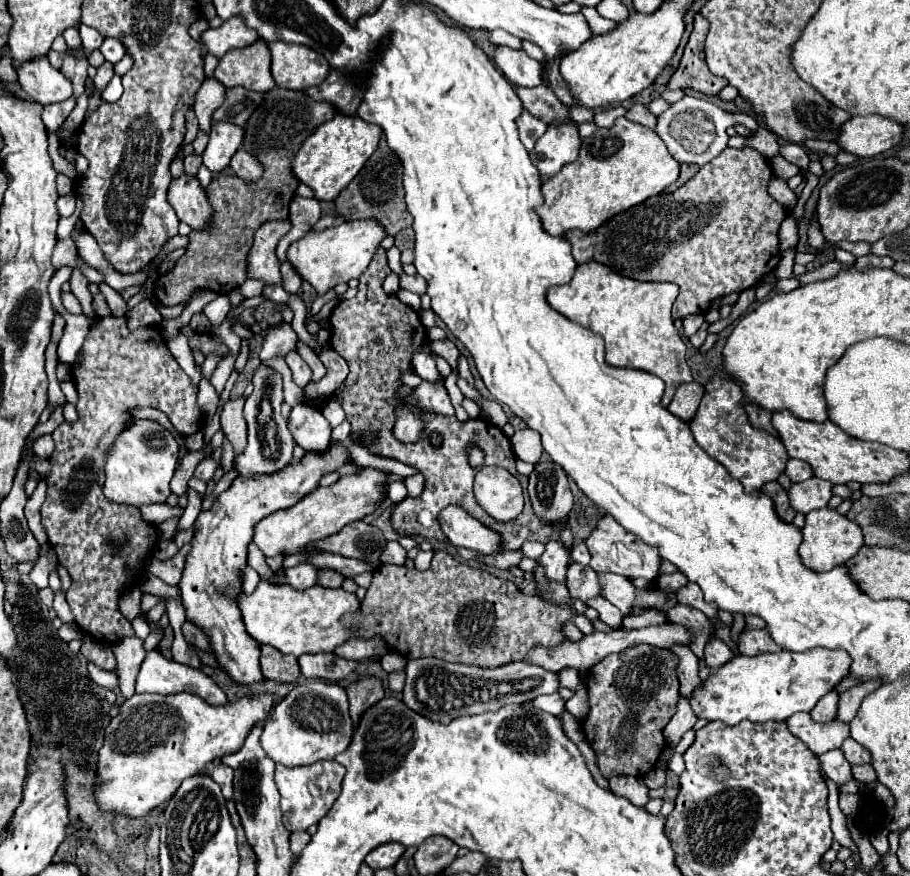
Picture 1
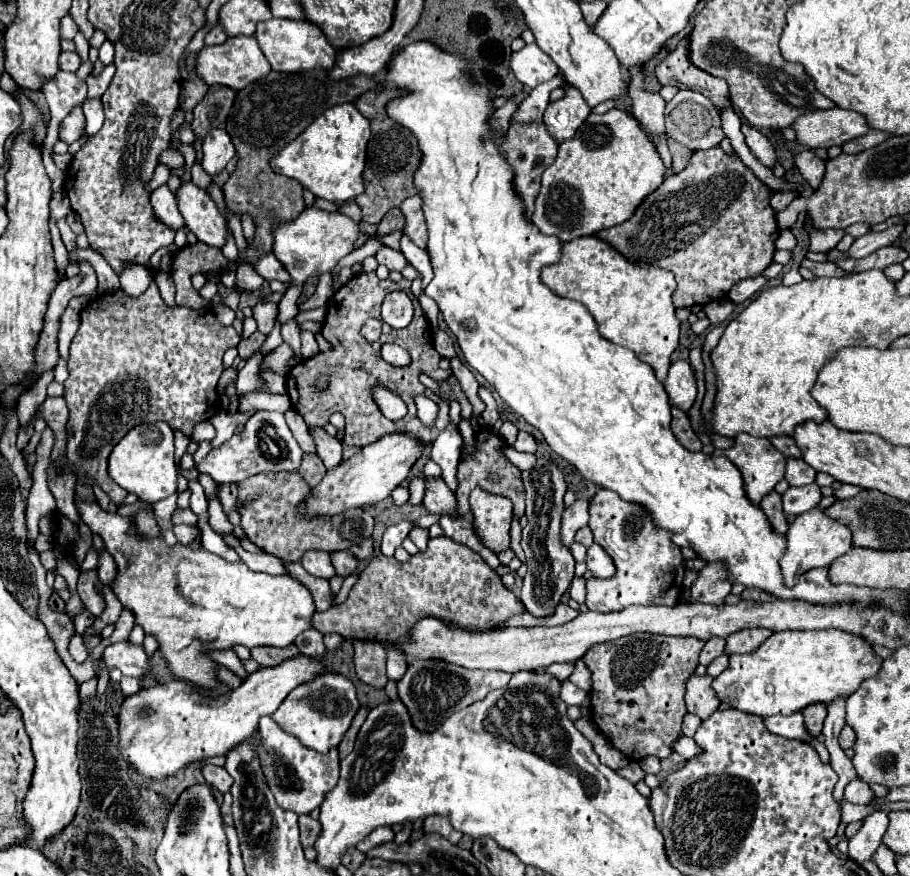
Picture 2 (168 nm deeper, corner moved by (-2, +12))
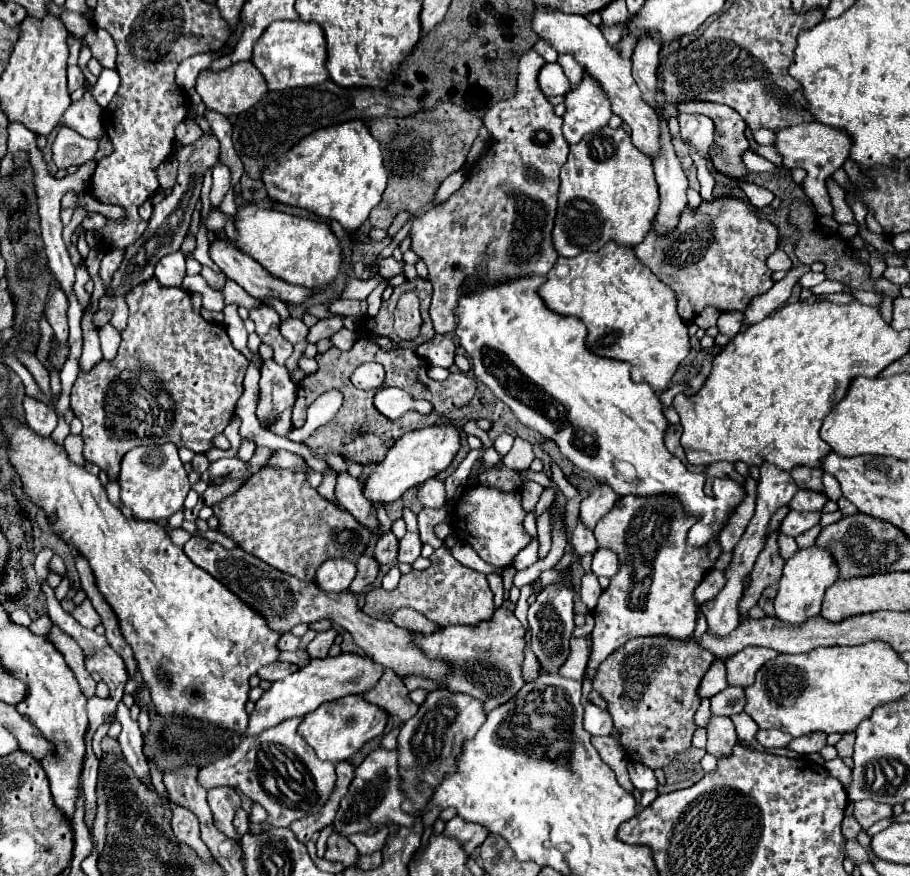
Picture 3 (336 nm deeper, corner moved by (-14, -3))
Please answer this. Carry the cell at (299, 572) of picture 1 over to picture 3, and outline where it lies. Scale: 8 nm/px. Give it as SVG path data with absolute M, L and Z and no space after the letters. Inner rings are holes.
M328 559L316 571L316 581L324 591L340 593L350 587L350 581L356 577L356 565L348 559Z

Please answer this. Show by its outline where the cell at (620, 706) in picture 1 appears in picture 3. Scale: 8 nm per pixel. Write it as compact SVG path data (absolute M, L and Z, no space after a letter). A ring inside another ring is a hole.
M636 637L630 639L624 647L614 651L596 673L594 691L598 691L608 701L608 713L612 715L614 727L620 731L620 741L628 751L630 759L644 763L650 769L658 769L670 763L672 755L686 751L692 745L692 735L696 731L694 713L700 705L696 687L700 677L714 663L714 655L702 649L696 641L682 641L672 637Z

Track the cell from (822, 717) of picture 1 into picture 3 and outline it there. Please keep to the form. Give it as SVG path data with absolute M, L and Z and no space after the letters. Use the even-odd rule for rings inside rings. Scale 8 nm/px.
M804 735L800 739L792 739L792 743L788 743L786 749L794 751L794 753L818 753L822 747L826 745L826 735Z

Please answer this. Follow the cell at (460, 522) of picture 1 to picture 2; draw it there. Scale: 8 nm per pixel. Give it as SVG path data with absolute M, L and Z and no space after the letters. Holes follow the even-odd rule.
M442 478L428 480L428 490L426 490L426 496L424 496L422 504L426 506L426 510L430 514L448 516L448 518L454 518L454 520L460 518L456 494L444 484Z

